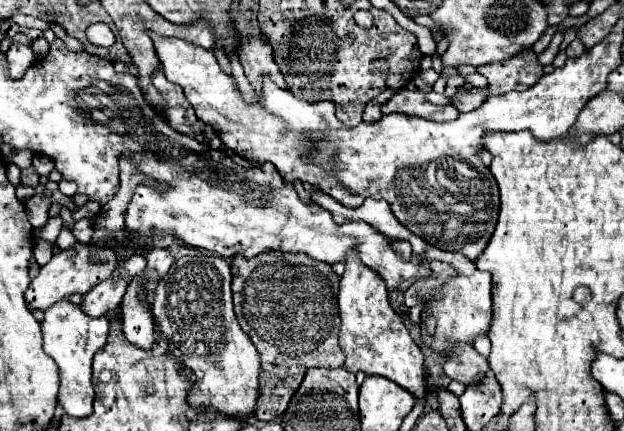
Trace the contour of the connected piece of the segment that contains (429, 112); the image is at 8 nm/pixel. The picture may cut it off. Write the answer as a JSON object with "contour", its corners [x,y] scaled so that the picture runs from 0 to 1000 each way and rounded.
{"contour":[[[644,211],[635,216],[635,225],[628,225],[625,234],[615,239],[612,262],[625,267],[625,262],[651,262],[651,267],[667,267],[667,271],[679,271],[679,276],[692,276],[692,281],[712,281],[712,258],[731,258],[724,244],[692,244],[673,211]]]}

